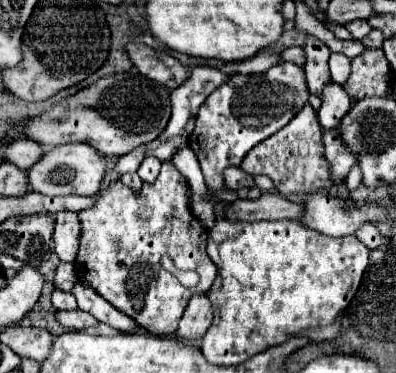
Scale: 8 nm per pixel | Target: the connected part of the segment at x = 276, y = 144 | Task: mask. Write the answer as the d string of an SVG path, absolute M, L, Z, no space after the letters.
M306 103L288 125L256 145L256 149L252 149L252 153L248 153L248 157L242 161L240 169L250 175L268 175L284 197L300 197L320 189L330 189L332 181L328 163L324 159L322 127L312 105Z

